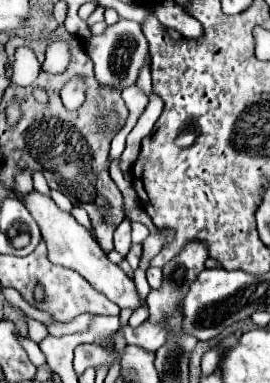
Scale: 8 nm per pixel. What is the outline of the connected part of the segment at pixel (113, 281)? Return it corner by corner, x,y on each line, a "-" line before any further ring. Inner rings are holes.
31,190
31,192
23,198
23,204
25,204
25,208
31,212
31,216
39,222
43,240
45,240
47,250
49,250
49,260
51,260
53,264
79,272
87,282
91,282
91,286
93,286
97,292
105,294
105,296
107,296
111,302
115,302
119,308
137,310
137,308
145,306
145,300
137,294
135,282
133,282
117,264
113,264
113,262
105,256
105,252
99,248
99,244
95,242
95,238
91,236
91,232
89,232
85,226
81,226
71,214
63,212
63,210
51,200
51,196
39,194
37,190

